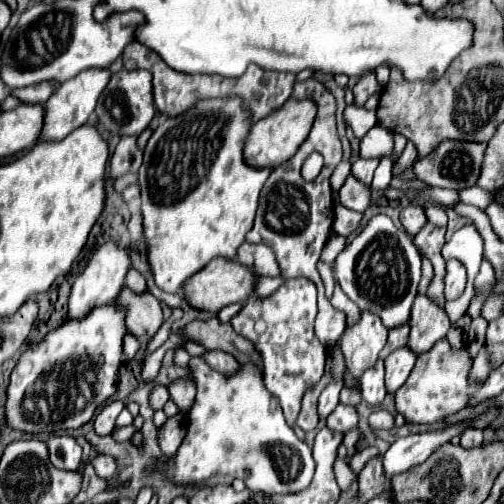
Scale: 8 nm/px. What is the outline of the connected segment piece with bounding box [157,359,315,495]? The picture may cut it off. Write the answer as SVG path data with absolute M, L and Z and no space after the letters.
M195 359L191 365L191 373L197 385L197 397L187 417L187 437L183 439L175 459L167 463L157 463L157 469L165 471L177 483L201 483L211 475L233 475L235 479L243 479L247 489L261 491L267 495L285 495L299 493L309 487L315 471L315 461L311 449L293 433L293 429L283 419L283 411L279 411L279 401L271 397L271 393L263 387L263 373L255 371L255 367L241 367L237 375L225 377L211 369L203 359Z

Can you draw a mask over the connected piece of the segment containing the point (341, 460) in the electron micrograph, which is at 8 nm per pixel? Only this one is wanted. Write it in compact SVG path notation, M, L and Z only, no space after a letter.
M337 457L334 463L335 478L341 490L348 489L357 481L357 475L347 465L348 462L344 457Z

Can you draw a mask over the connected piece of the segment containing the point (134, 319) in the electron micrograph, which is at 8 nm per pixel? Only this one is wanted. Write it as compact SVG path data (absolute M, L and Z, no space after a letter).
M123 289L117 301L127 309L127 329L139 341L151 341L163 325L161 303L151 295L135 295L131 289Z

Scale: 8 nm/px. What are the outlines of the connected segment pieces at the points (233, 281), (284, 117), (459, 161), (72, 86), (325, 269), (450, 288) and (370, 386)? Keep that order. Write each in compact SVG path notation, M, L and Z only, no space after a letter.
M211 259L201 271L197 271L193 277L189 277L183 283L183 299L199 311L209 311L209 313L219 313L225 305L231 303L245 303L251 297L251 291L255 287L257 275L251 275L247 267L239 267L239 263L231 259Z
M289 99L283 107L271 111L271 115L259 119L251 127L251 133L245 143L245 161L253 167L277 167L279 163L291 159L299 149L299 145L307 139L315 115L317 115L317 105L311 99L303 99L303 101Z
M447 141L437 147L427 159L413 165L415 175L429 187L443 189L467 189L477 185L481 163L487 143L463 143Z
M87 69L87 71L81 71L79 75L67 79L67 83L59 85L53 91L53 95L49 97L49 101L45 103L45 123L43 123L41 141L61 141L71 131L85 125L89 115L95 109L95 103L97 103L101 91L109 83L109 77L111 77L109 69Z
M319 261L319 275L321 275L321 279L323 279L327 299L331 299L331 293L333 293L333 287L335 287L335 281L333 281L333 269L331 269L331 265L325 265L325 263L321 263L321 261Z
M449 259L449 261L447 261L447 267L445 267L443 283L445 283L445 299L447 299L447 301L459 299L461 293L464 292L467 283L465 267L463 267L459 261Z
M379 359L379 361L377 361L371 369L367 369L367 371L361 375L361 379L359 379L361 395L363 395L363 399L365 399L369 405L373 405L373 407L381 405L383 399L385 399L385 395L387 395L383 377L385 377L385 369L383 369L383 361Z

